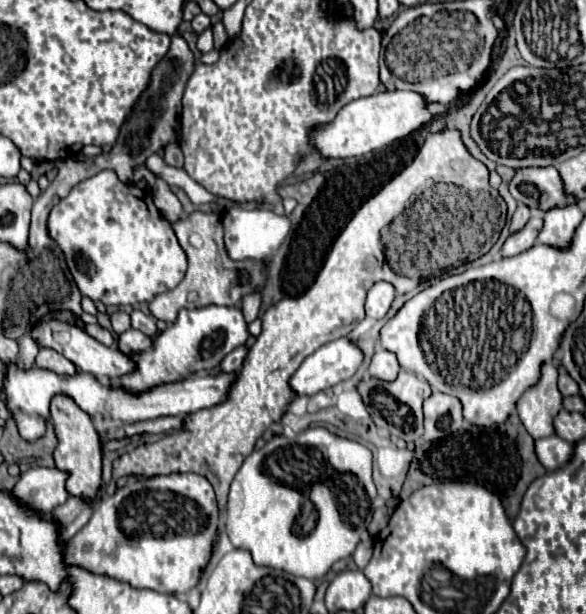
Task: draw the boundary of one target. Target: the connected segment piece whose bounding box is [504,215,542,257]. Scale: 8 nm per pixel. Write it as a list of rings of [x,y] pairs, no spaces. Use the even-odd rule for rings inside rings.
[[[534,215],[524,229],[520,229],[518,233],[512,233],[506,243],[504,243],[504,257],[512,257],[518,255],[526,249],[530,249],[536,243],[536,237],[542,229],[542,215]]]

